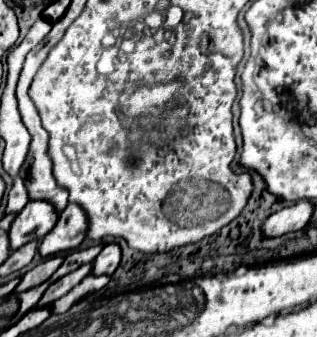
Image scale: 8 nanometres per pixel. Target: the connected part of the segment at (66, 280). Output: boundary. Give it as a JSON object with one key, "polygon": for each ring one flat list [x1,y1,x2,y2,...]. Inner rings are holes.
{"polygon":[[92,263,82,265,82,267,78,267,76,271,64,275,64,277,58,279,56,283,52,283,52,285,46,289,46,293,42,295,42,299,38,301,38,307,48,307,48,305,52,305,56,299,64,297,72,287,76,287,76,285,90,273,90,269,92,269]]}

